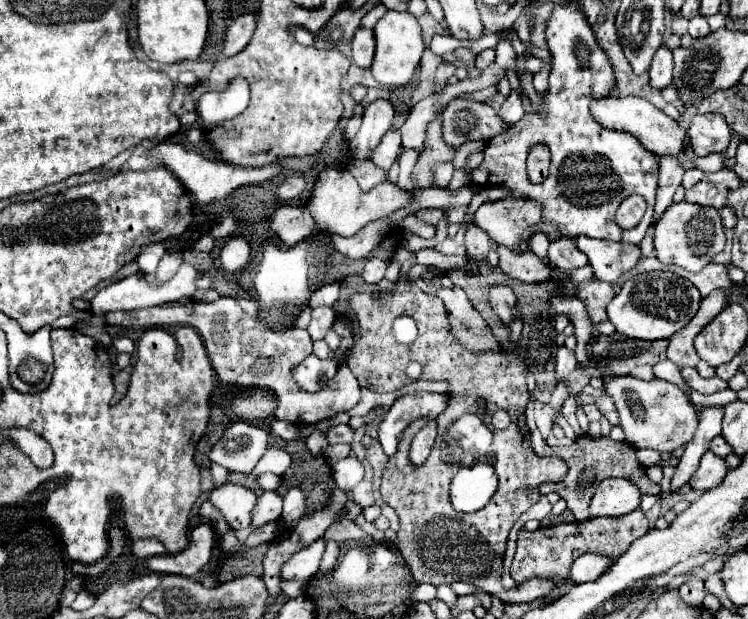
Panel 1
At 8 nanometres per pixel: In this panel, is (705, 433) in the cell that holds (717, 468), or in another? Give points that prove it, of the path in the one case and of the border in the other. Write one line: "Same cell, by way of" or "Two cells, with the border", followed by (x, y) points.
Two cells, with the border (688, 483), (688, 481), (691, 479), (691, 476), (696, 472), (696, 469), (699, 467), (699, 462), (701, 461), (703, 454), (709, 451)

